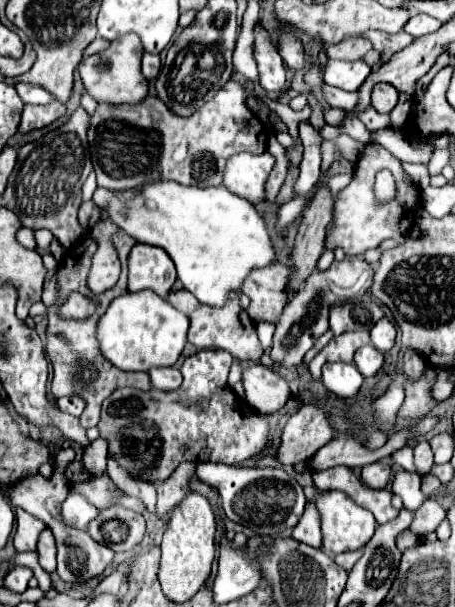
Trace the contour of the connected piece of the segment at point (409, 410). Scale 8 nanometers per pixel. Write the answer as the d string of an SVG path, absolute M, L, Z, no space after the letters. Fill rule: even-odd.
M425 375L415 383L405 377L405 395L407 397L405 397L403 407L399 409L399 417L409 419L409 417L427 415L435 407L435 401L429 397L429 391L431 391L431 387L425 381Z

